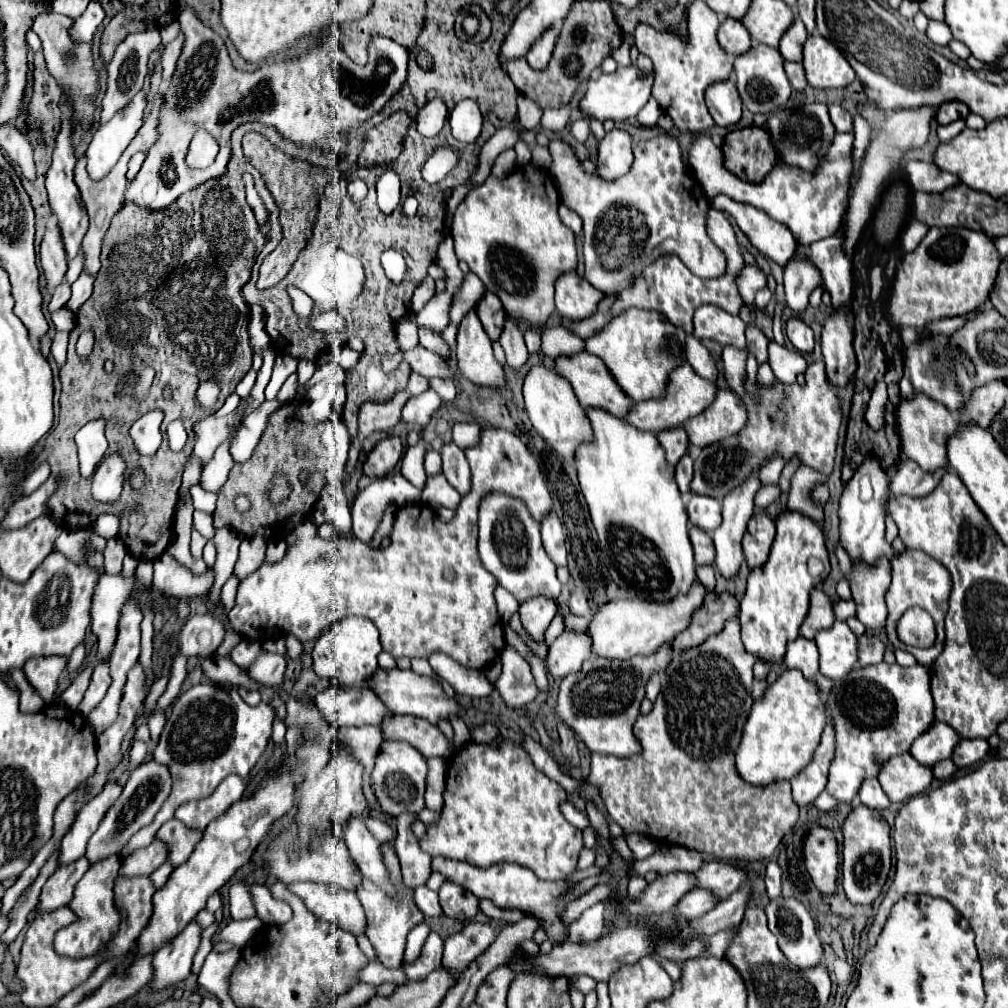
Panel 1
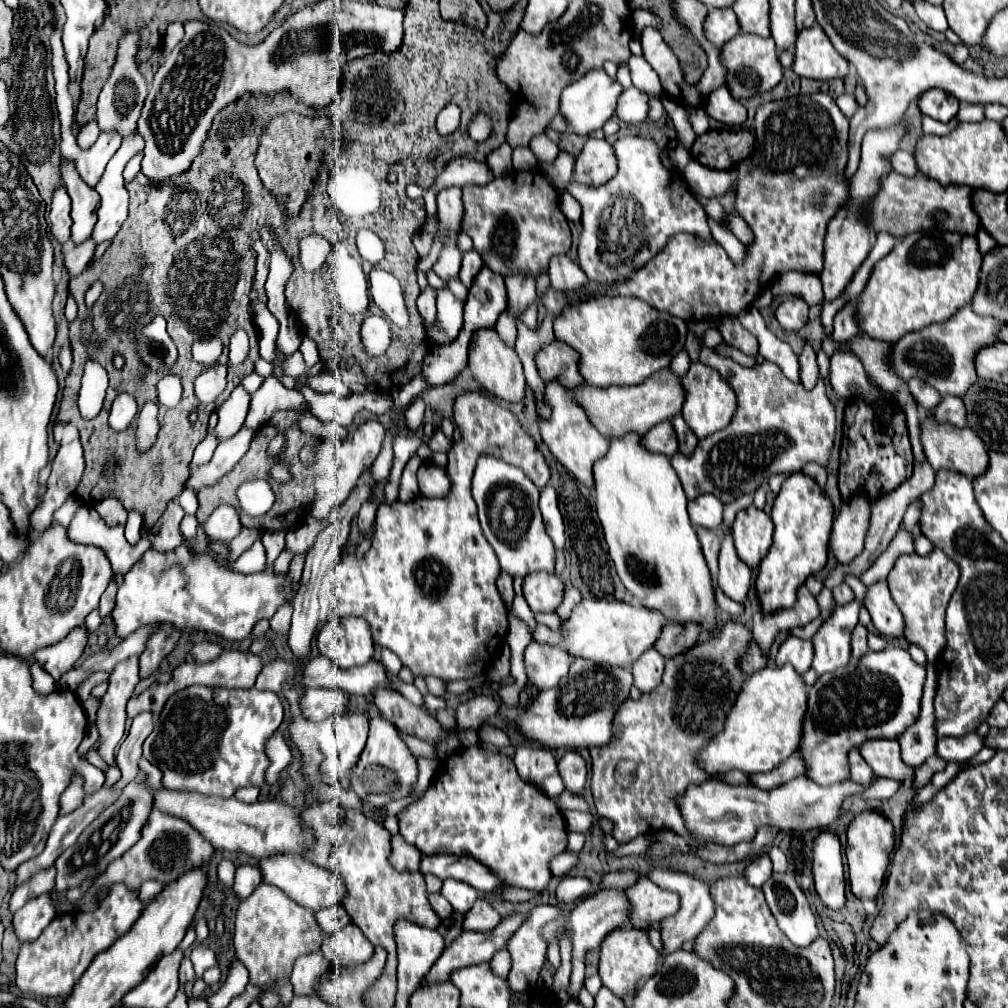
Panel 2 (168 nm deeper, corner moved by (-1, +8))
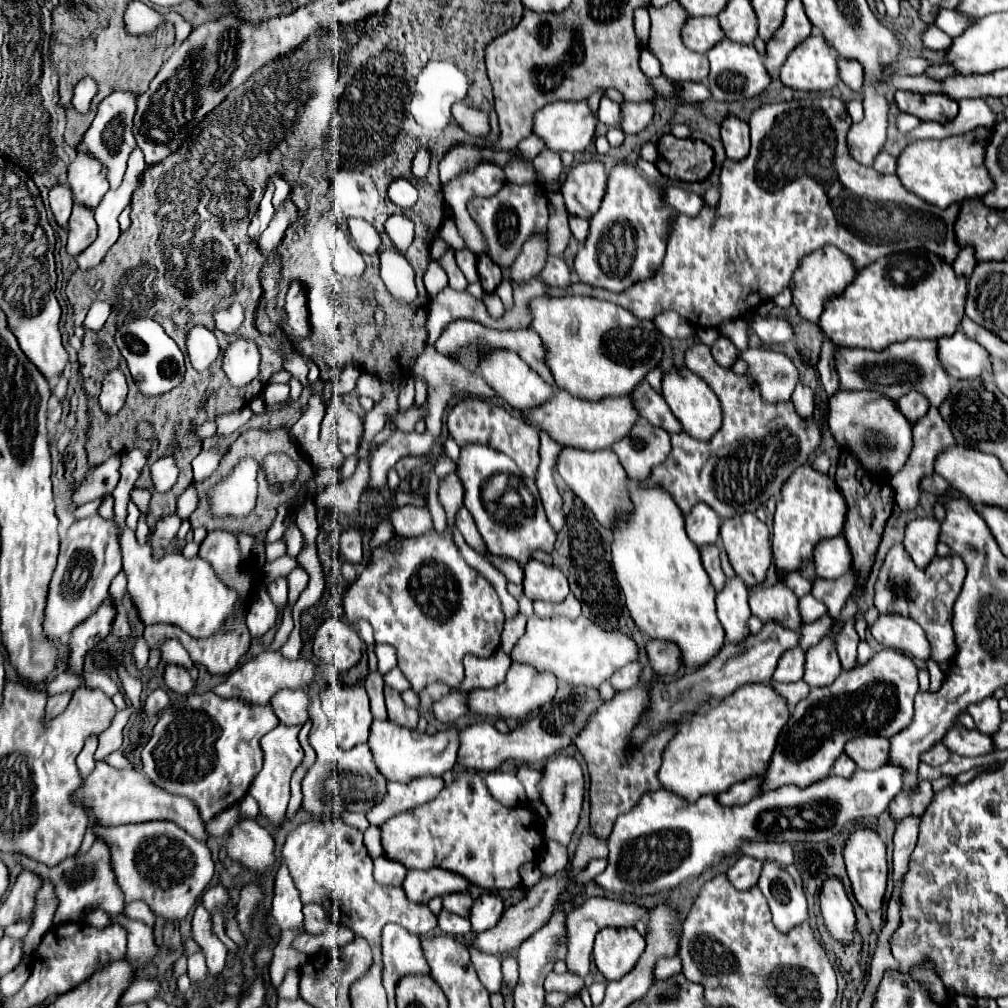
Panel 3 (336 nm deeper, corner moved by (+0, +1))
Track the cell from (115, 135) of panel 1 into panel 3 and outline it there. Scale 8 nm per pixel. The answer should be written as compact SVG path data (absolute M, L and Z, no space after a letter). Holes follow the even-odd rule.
M78 148L76 158L68 166L68 186L72 188L76 204L94 210L108 192L106 168L88 156L84 148Z

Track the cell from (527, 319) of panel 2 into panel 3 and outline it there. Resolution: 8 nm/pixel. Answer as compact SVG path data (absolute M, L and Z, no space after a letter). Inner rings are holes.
M502 280L500 284L498 284L498 290L496 290L496 294L500 296L500 300L502 300L502 304L504 304L504 308L512 308L514 306L514 300L512 300L512 286L510 286L510 282L506 282L506 280Z

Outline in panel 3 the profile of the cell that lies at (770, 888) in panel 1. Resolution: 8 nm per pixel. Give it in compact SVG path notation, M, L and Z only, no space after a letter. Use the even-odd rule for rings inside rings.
M742 856L726 872L726 876L738 890L746 890L746 888L752 888L752 886L758 884L760 870L762 870L762 862L760 860L750 858L750 856Z

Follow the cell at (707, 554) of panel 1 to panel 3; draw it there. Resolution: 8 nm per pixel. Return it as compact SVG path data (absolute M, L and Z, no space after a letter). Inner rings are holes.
M716 544L702 546L700 548L700 556L702 556L704 570L708 572L714 588L720 592L724 588L724 584L726 584L726 576L724 576L722 568L720 568L720 550L718 550L718 546Z

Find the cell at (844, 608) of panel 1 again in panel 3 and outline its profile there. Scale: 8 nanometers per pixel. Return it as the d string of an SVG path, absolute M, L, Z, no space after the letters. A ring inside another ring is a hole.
M810 594L808 596L802 596L798 600L798 610L800 610L800 616L802 616L802 622L804 624L810 624L816 618L820 618L820 616L826 614L826 606L820 604L818 600L814 600Z

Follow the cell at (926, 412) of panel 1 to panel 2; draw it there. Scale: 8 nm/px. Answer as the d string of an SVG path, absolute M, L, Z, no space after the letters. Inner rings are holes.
M927 411L921 419L921 445L923 453L933 469L953 469L967 477L977 477L987 469L987 449L979 435L969 427L959 429L951 423L941 423L933 417L933 411Z

